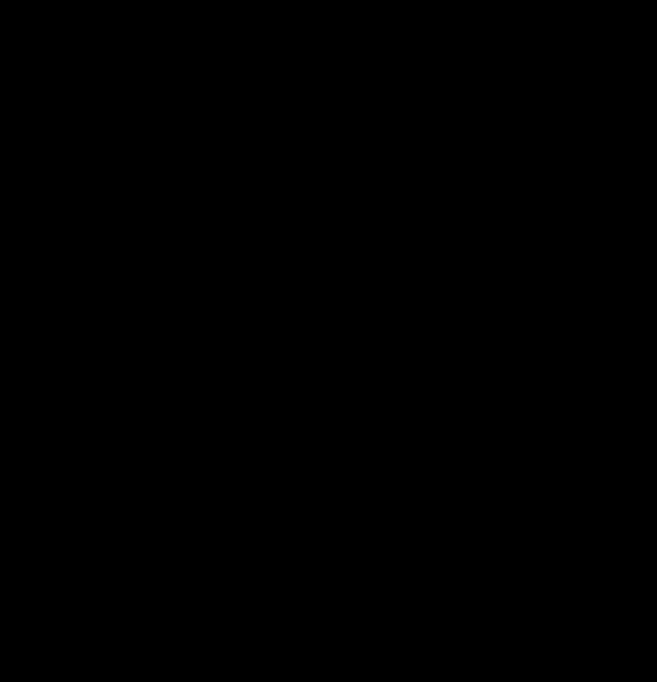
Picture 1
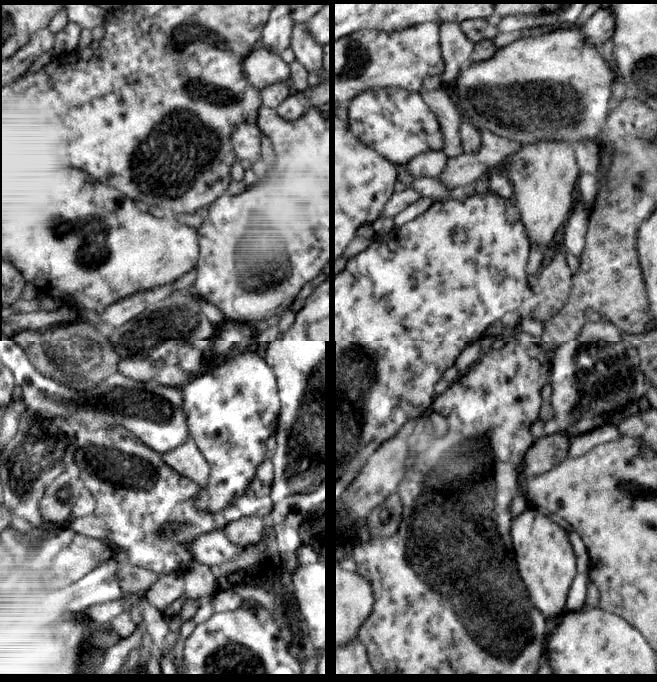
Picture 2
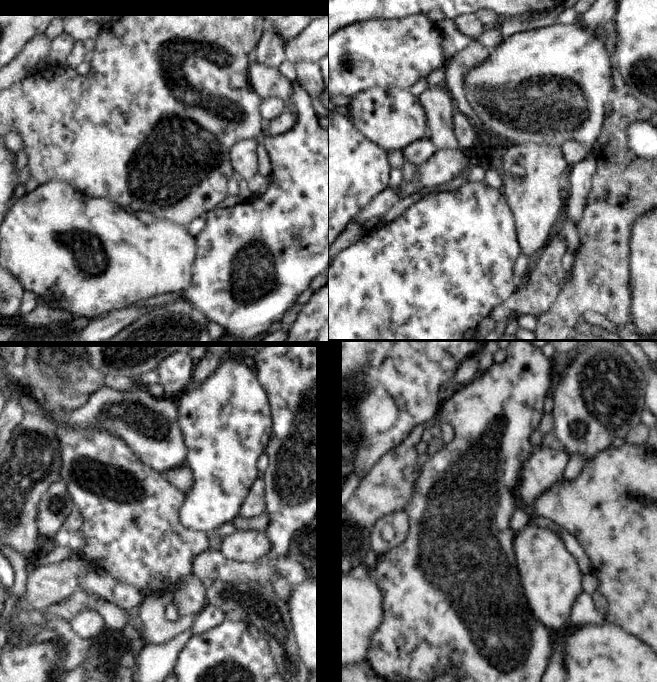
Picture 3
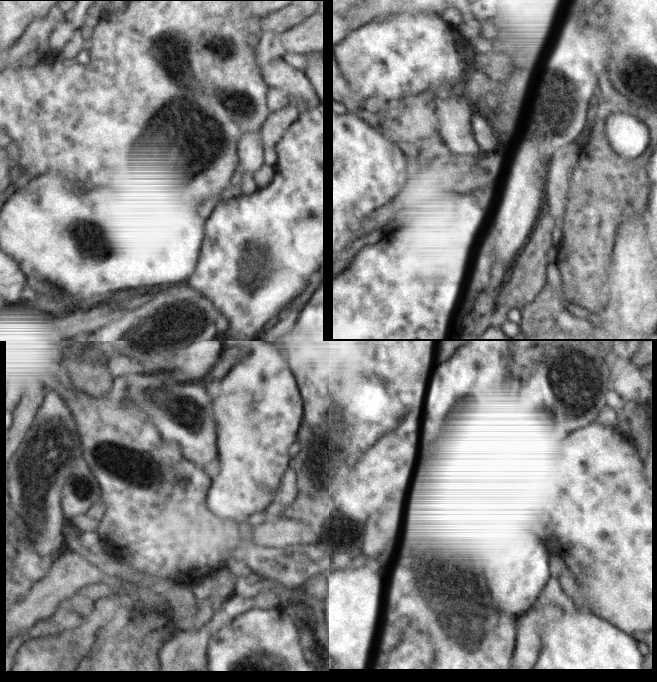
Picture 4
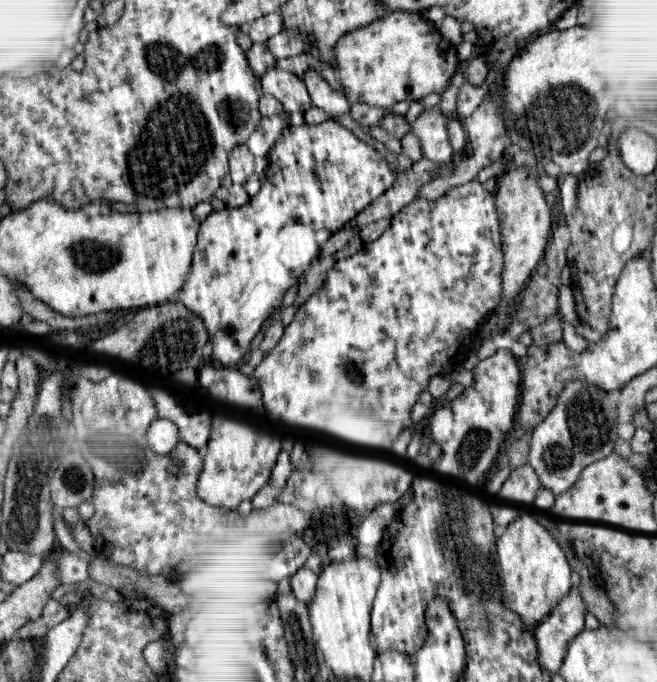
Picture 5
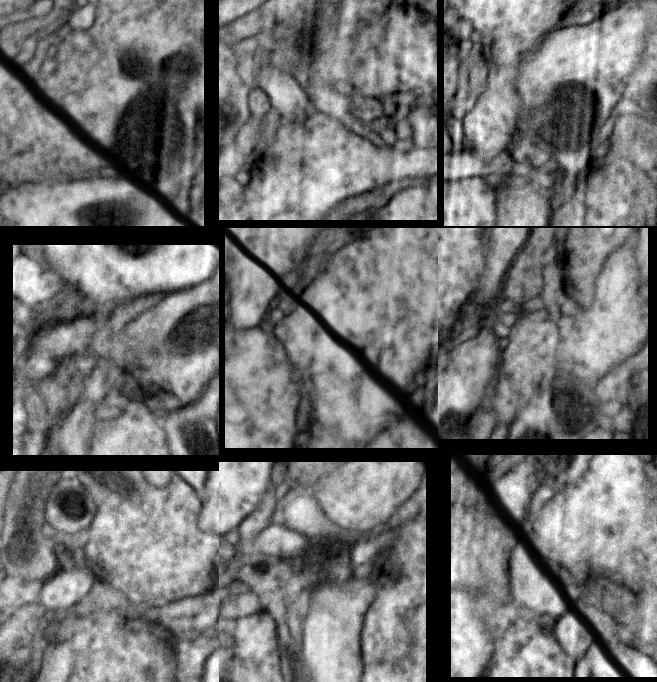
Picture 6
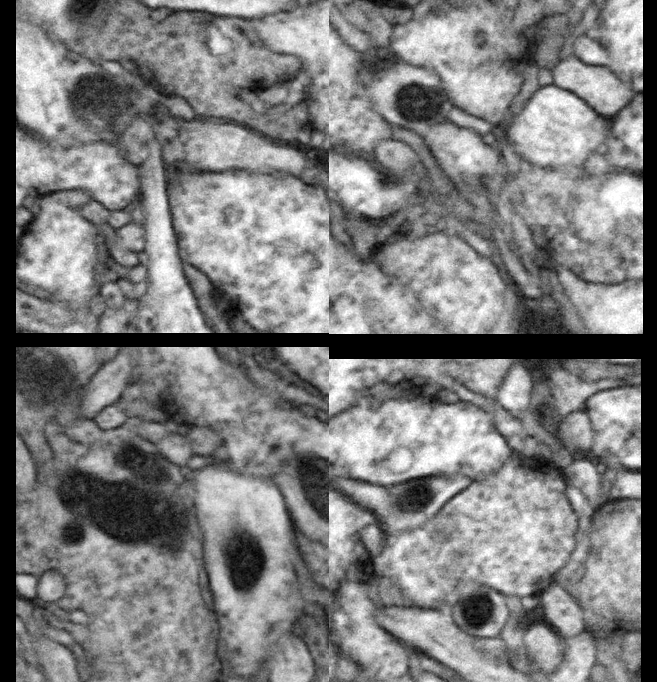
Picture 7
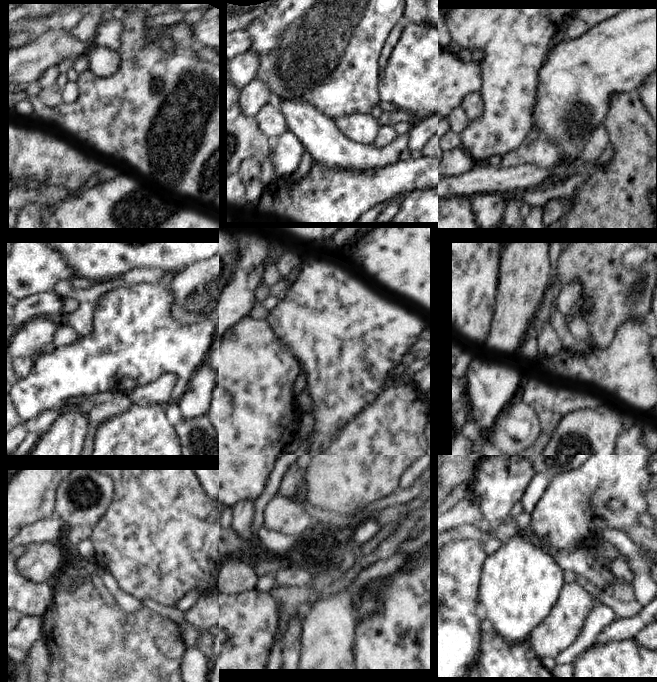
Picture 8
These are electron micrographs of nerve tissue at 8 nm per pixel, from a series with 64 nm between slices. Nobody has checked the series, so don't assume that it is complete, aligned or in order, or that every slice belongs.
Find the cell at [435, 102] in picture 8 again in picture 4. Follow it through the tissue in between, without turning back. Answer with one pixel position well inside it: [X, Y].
[391, 57]

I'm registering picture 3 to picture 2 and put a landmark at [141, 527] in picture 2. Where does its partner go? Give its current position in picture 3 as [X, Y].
[132, 541]

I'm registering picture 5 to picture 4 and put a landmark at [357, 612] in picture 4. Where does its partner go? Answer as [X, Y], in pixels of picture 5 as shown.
[350, 602]

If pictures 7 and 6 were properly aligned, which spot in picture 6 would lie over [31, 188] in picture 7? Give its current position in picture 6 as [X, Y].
[490, 40]

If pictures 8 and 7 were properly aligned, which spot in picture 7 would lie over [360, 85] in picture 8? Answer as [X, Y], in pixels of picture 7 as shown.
[75, 317]

